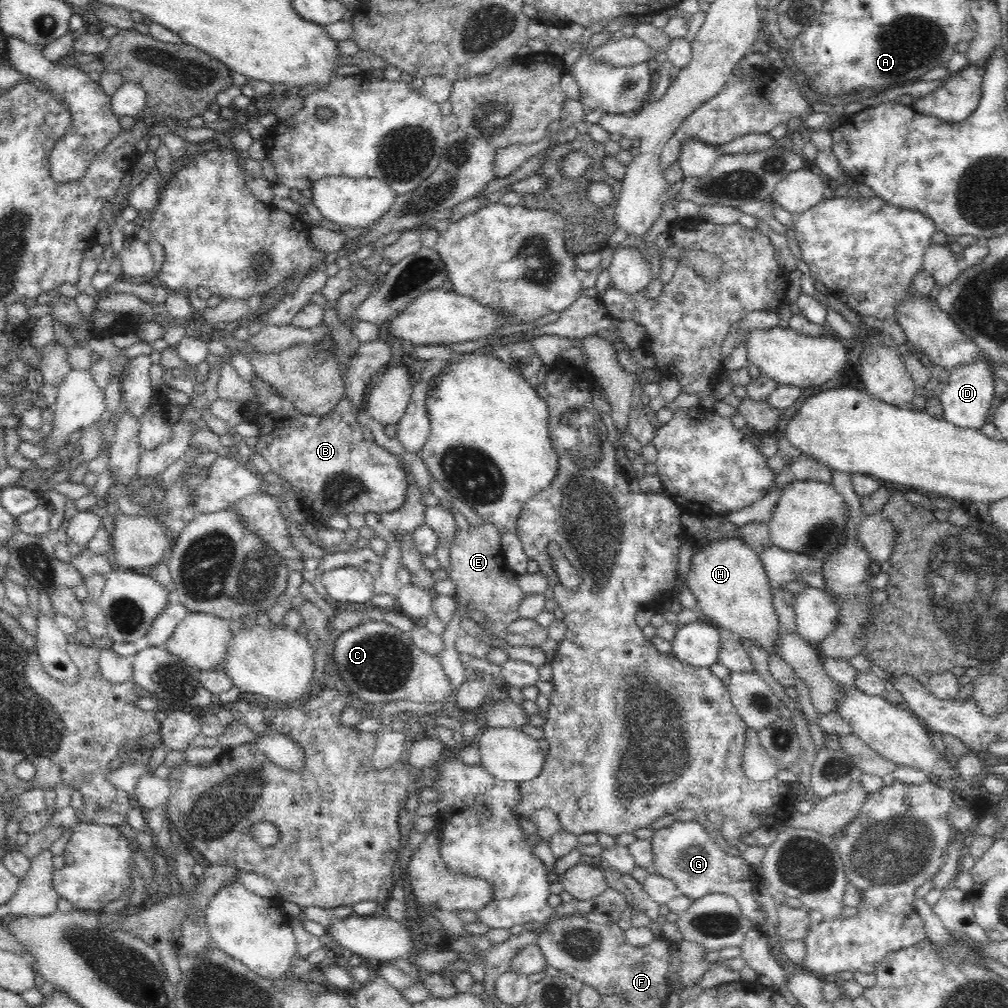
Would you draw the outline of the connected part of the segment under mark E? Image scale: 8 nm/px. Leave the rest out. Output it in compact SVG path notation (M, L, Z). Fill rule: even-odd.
M486 522L480 526L471 526L466 532L459 529L450 559L449 578L456 587L461 604L468 609L484 612L489 620L479 625L492 637L500 638L505 629L521 617L518 606L526 593L518 585L518 575L507 567L498 529Z

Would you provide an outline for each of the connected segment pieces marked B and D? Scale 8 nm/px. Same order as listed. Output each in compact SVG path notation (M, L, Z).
M259 377L251 381L250 385L256 391L256 398L245 404L244 416L246 420L256 423L259 428L259 435L252 449L260 453L270 464L272 473L290 483L303 512L308 513L309 519L317 525L321 525L332 515L395 512L407 502L409 485L400 457L376 445L372 438L364 437L363 428L356 421L358 410L352 406L345 394L336 408L326 416L306 416L297 411L291 402L280 395L273 395L269 384Z
M980 357L969 363L963 363L961 367L956 367L949 372L949 380L939 396L944 419L954 426L967 429L980 429L986 422L986 416L990 412L992 400L994 400L994 380L992 367L988 365L989 360Z

